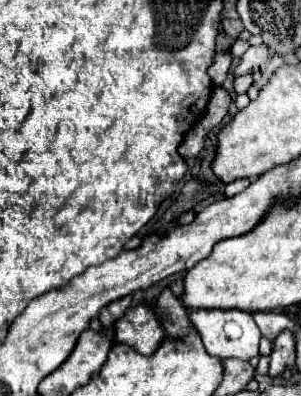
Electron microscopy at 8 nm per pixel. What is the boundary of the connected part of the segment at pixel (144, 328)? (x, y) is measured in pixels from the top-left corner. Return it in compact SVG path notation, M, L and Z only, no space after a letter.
M138 304L126 310L126 316L122 316L114 328L116 342L128 344L144 356L154 354L154 350L162 344L162 338L166 338L162 320L150 304Z

